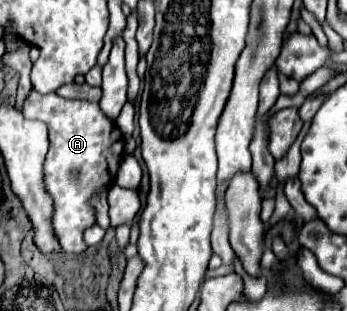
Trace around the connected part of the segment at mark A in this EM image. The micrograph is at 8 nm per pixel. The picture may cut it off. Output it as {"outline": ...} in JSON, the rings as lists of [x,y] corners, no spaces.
{"outline":[[[31,91],[25,101],[23,115],[27,119],[39,119],[49,127],[49,153],[47,153],[47,161],[45,161],[45,185],[47,185],[49,195],[55,201],[53,227],[55,227],[55,235],[59,237],[63,251],[79,255],[87,249],[87,245],[83,241],[83,231],[95,225],[95,209],[87,201],[93,197],[95,191],[109,189],[113,185],[119,163],[125,155],[125,137],[119,131],[119,127],[115,123],[111,123],[111,119],[107,119],[107,115],[103,115],[103,111],[99,111],[99,103],[69,101],[69,99],[59,97],[57,93],[41,95],[37,91]]]}

